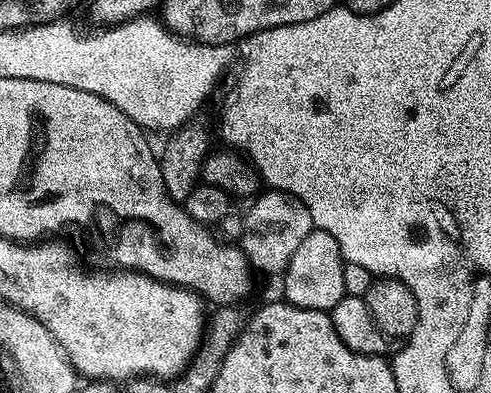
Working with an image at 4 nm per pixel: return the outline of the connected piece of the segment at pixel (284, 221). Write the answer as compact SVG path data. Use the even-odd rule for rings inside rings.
M274 188L268 189L266 192L260 193L250 203L252 206L242 215L244 228L241 245L247 253L247 257L250 258L252 267L259 269L260 266L265 273L279 276L287 269L293 252L297 252L297 247L301 245L301 240L305 240L305 236L309 236L313 223L309 208L305 208L305 204L300 198L295 198L292 194L286 194L283 190Z

